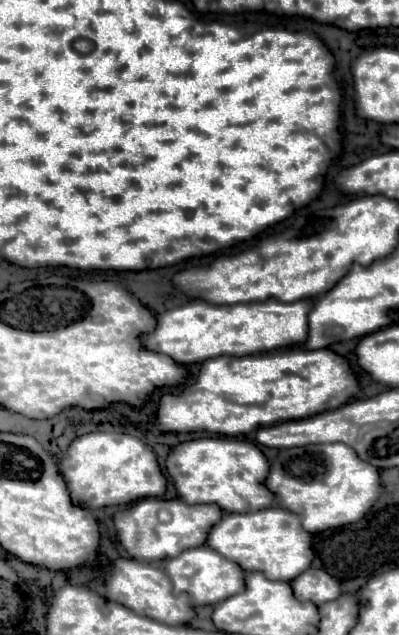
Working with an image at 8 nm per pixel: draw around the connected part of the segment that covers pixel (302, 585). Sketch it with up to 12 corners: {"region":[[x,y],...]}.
{"region":[[322,568],[290,584],[298,600],[316,606],[336,600],[340,584]]}

